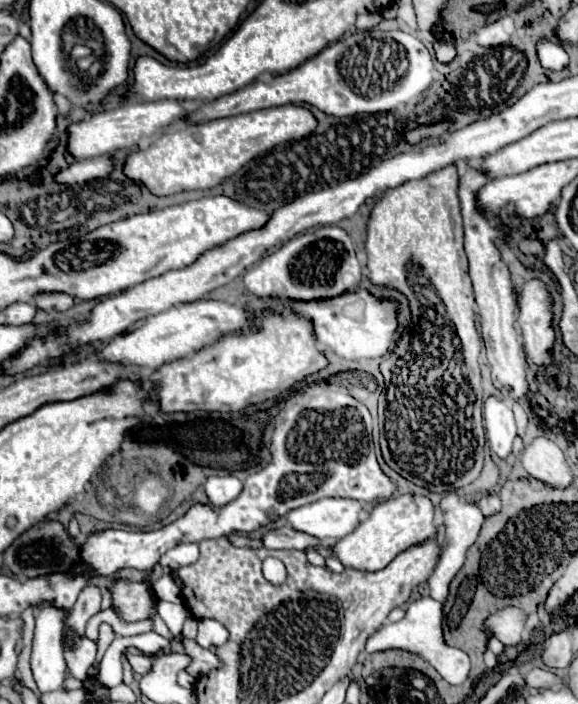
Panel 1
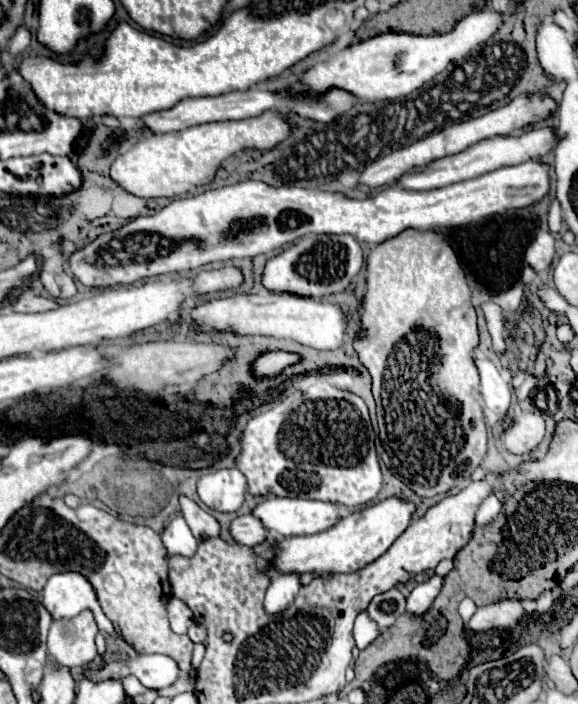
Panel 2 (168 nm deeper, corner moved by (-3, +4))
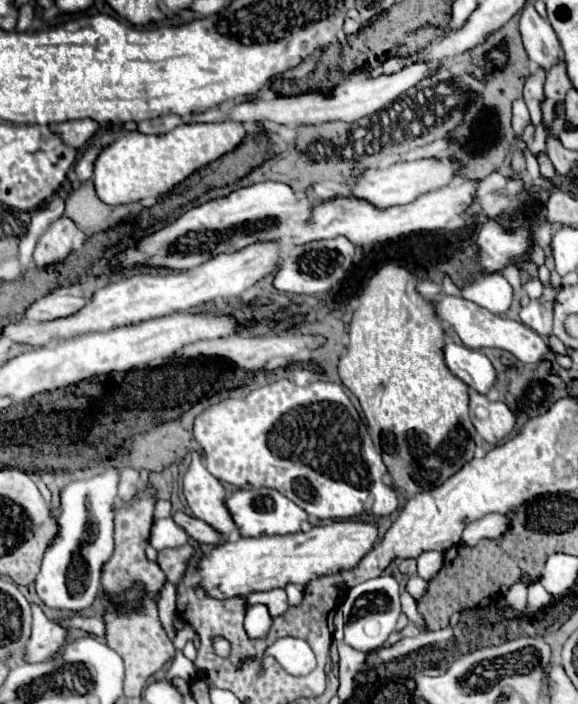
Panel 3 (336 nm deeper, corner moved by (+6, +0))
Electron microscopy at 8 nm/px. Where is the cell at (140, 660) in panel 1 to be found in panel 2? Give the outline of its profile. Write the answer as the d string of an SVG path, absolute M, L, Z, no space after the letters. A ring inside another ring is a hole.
M58 573L52 575L42 591L42 605L48 609L54 621L76 617L84 609L92 609L98 621L98 629L118 639L118 633L112 621L102 613L96 593L92 593L92 585L80 577L80 573Z

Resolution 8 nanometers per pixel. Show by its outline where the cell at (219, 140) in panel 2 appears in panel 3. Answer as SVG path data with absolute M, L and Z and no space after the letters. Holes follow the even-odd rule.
M235 121L183 123L163 135L127 131L105 145L93 163L93 185L97 197L107 205L121 205L141 201L145 197L165 195L175 185L185 181L193 171L233 151L243 137L245 129Z

